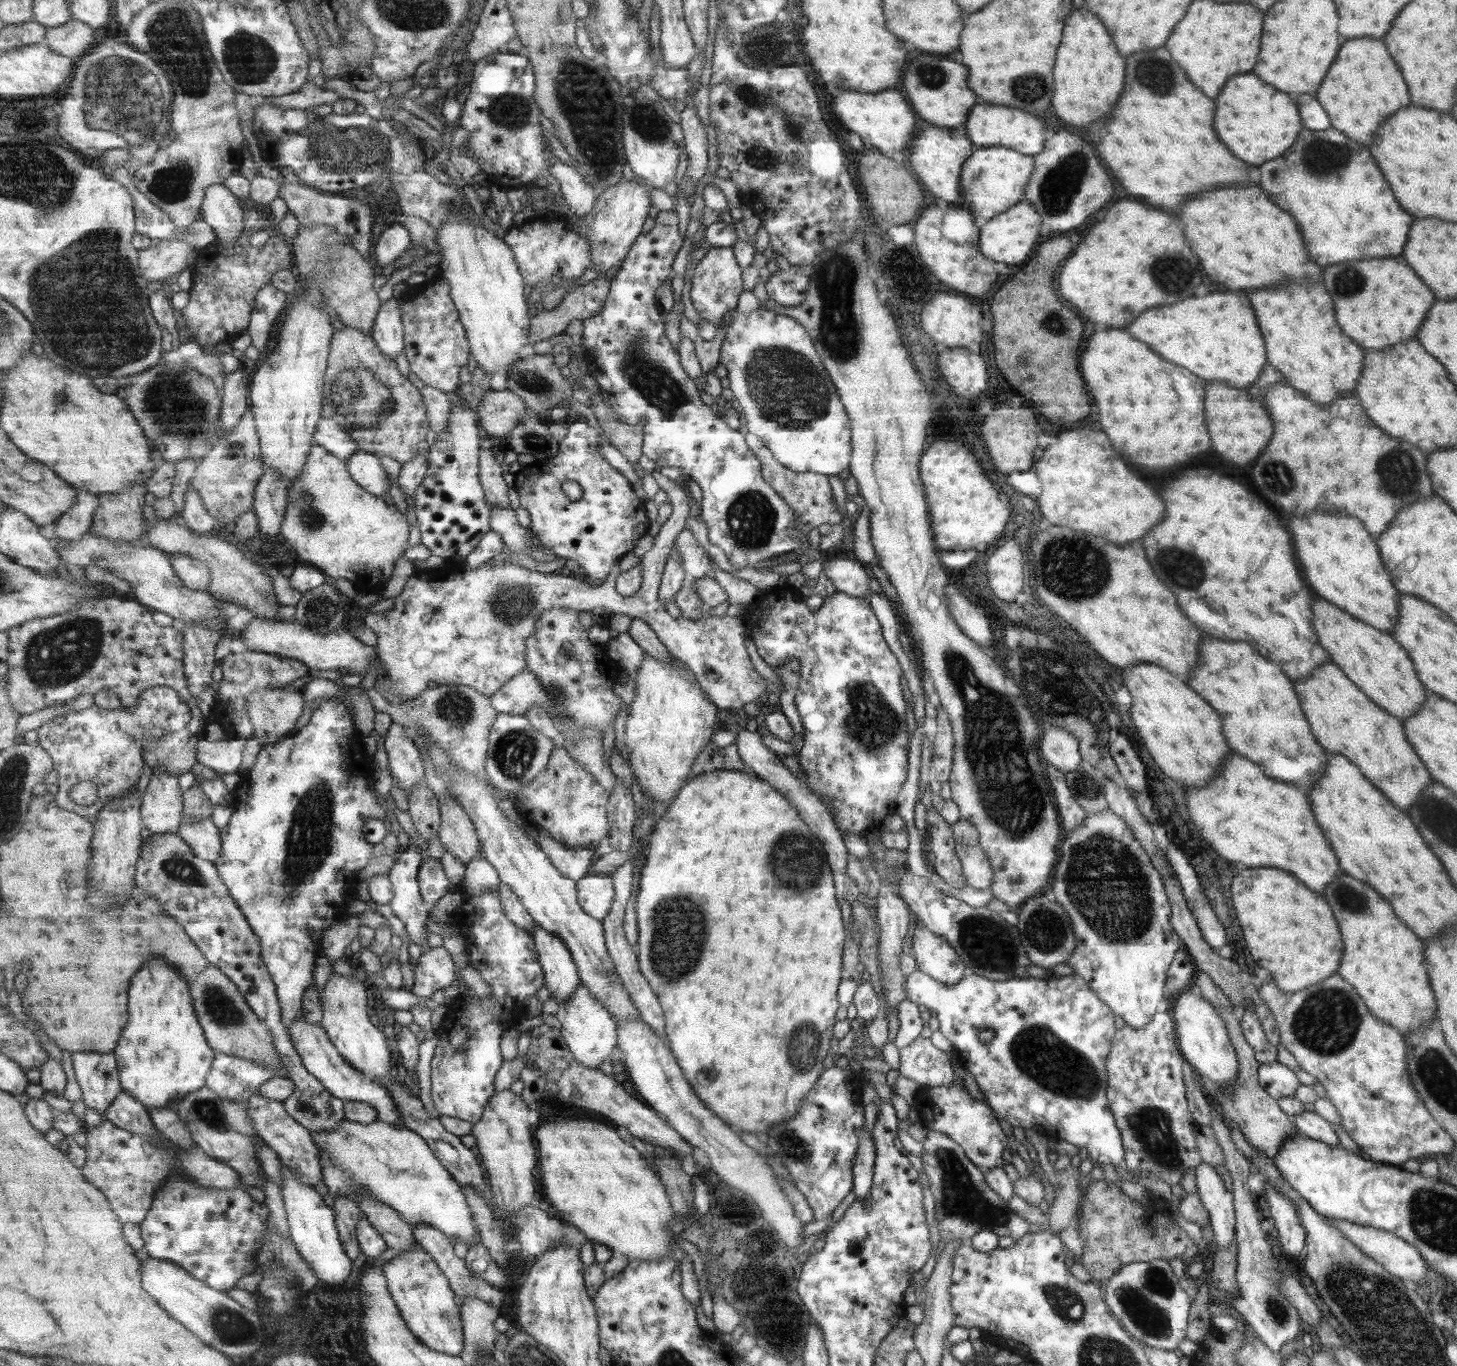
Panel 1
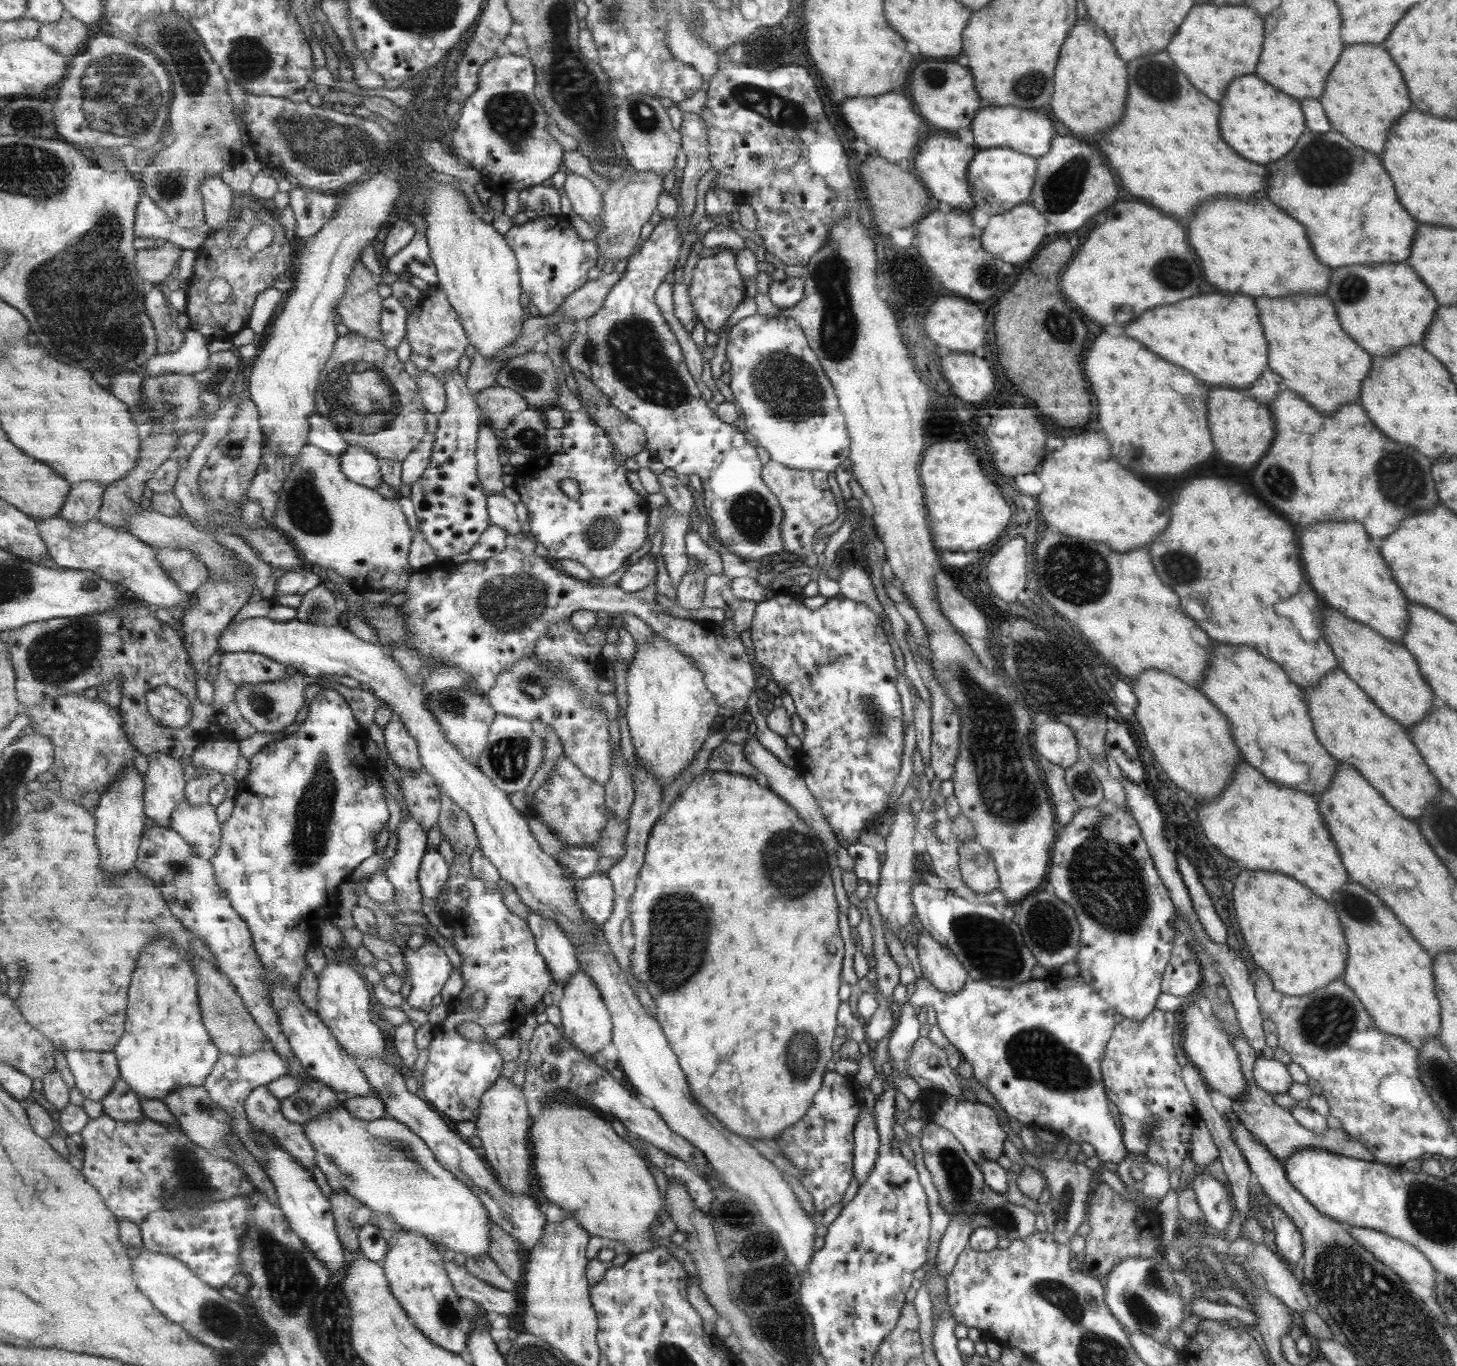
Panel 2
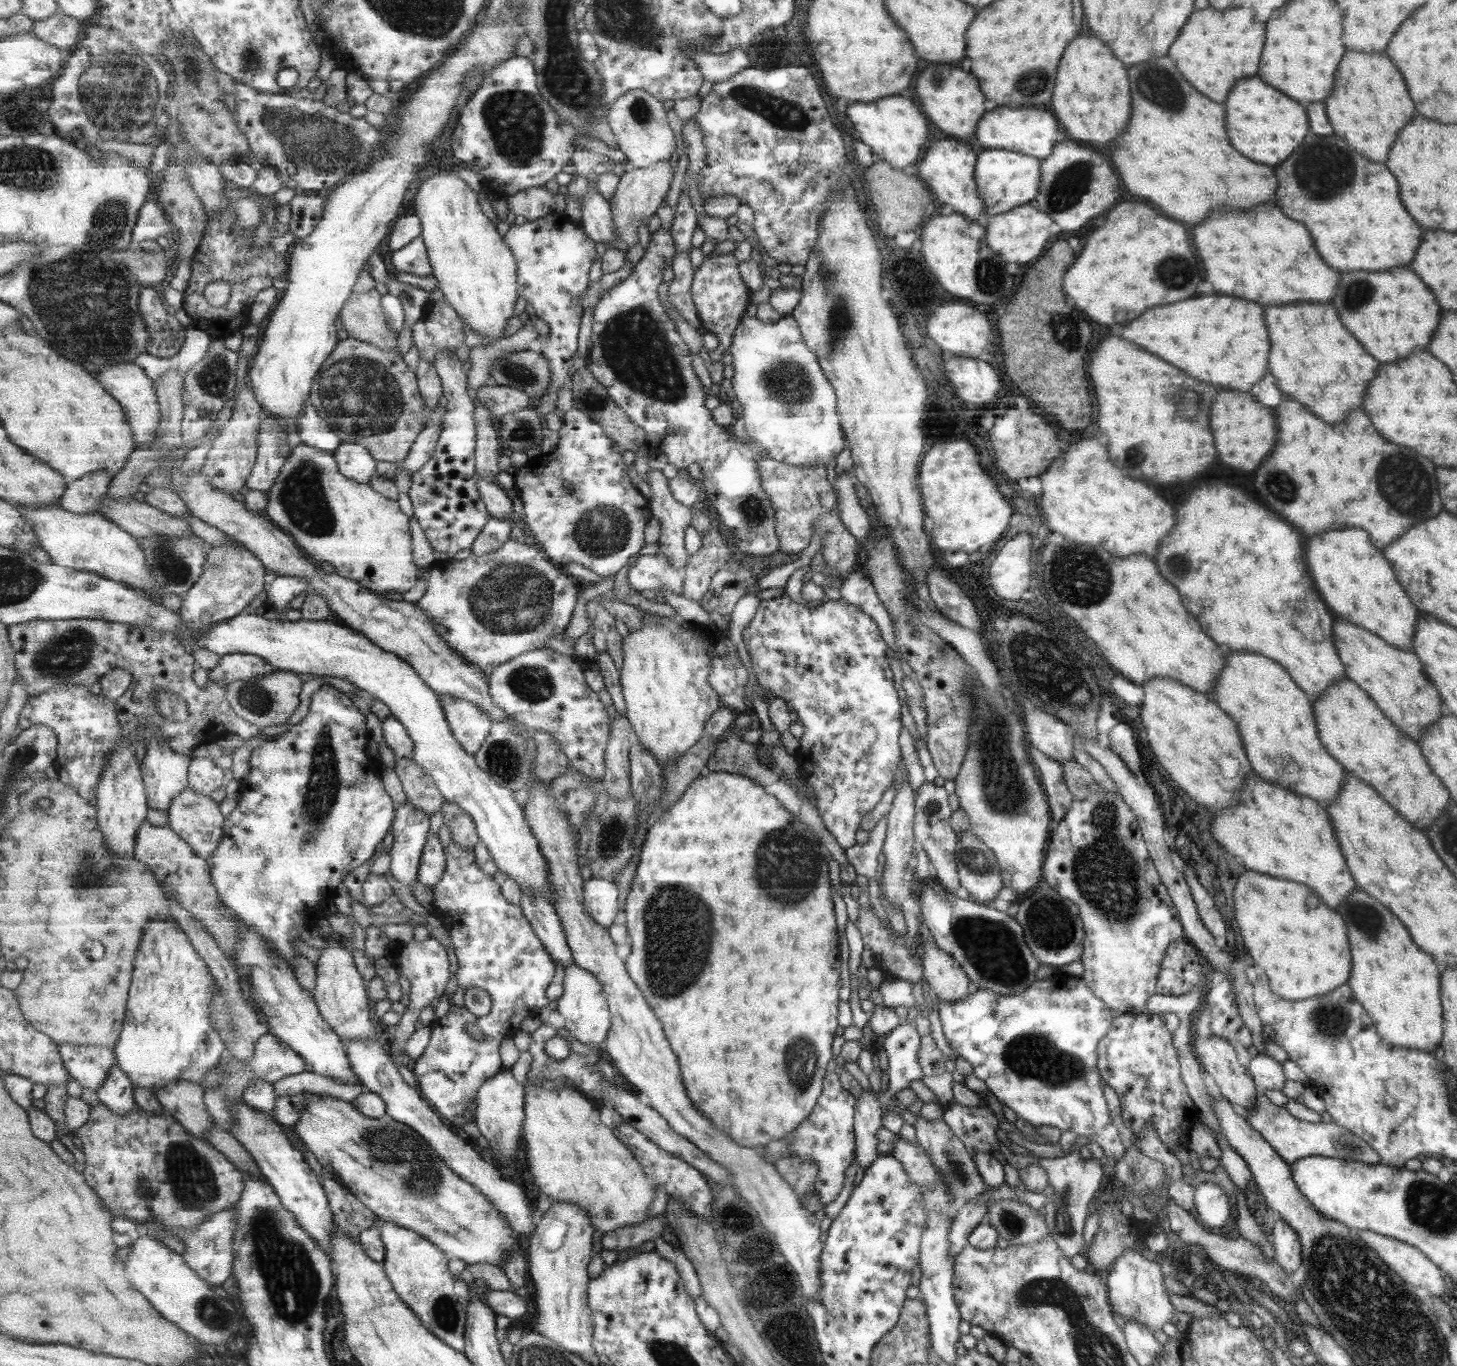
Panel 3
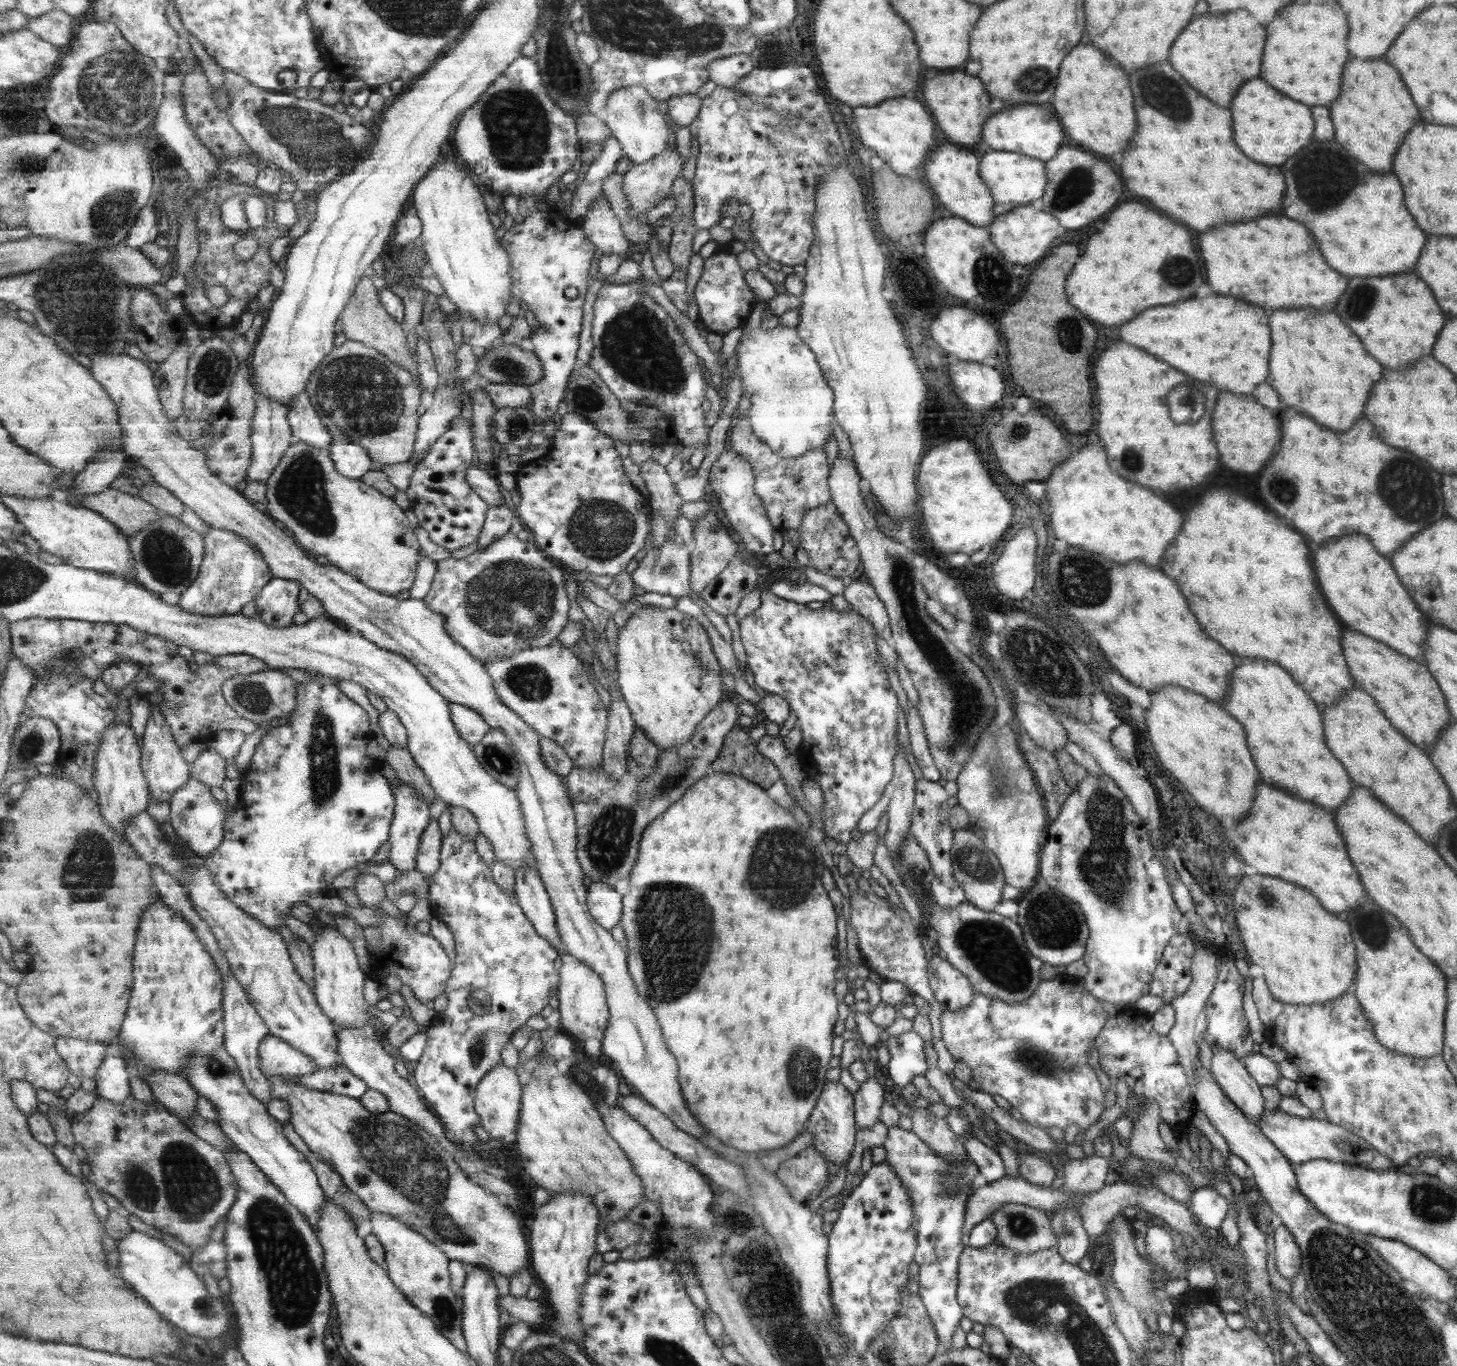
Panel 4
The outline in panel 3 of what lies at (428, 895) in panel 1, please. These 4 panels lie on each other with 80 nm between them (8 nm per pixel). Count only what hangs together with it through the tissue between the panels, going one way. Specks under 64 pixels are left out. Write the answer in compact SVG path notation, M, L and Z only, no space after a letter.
M430 833L424 848L418 880L429 889L435 890L445 876L447 865L446 850L443 849L439 836L437 833Z

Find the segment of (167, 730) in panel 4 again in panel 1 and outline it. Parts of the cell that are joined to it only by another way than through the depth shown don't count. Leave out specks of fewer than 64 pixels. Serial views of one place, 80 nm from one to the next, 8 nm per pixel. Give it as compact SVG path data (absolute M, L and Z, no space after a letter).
M155 768L142 798L144 826L151 834L179 834L184 820L184 793L178 776Z

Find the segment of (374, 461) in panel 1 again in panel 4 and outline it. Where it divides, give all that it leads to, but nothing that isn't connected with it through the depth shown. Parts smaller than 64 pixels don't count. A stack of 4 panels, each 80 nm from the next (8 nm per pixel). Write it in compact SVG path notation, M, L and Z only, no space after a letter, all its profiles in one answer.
M333 440L331 449L333 461L337 471L349 479L362 480L371 471L373 460L359 444L347 443L346 441Z

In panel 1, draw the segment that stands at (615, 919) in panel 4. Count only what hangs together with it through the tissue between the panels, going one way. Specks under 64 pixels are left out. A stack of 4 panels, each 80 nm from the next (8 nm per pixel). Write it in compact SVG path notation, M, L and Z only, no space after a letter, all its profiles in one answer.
M592 872L578 882L578 901L585 912L604 921L616 898L616 884L611 874Z

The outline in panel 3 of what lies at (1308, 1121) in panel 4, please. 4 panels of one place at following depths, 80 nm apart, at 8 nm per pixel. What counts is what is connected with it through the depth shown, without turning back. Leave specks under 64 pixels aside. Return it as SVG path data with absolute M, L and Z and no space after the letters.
M1257 1089L1255 1102L1246 1116L1248 1124L1253 1129L1256 1129L1272 1145L1276 1153L1284 1161L1287 1161L1289 1165L1297 1159L1311 1155L1337 1157L1339 1160L1361 1162L1369 1165L1381 1162L1380 1156L1376 1153L1375 1149L1352 1132L1345 1130L1345 1128L1333 1122L1325 1124L1323 1121L1320 1121L1311 1124L1310 1122L1297 1119L1284 1106L1273 1105L1260 1092L1260 1089Z

